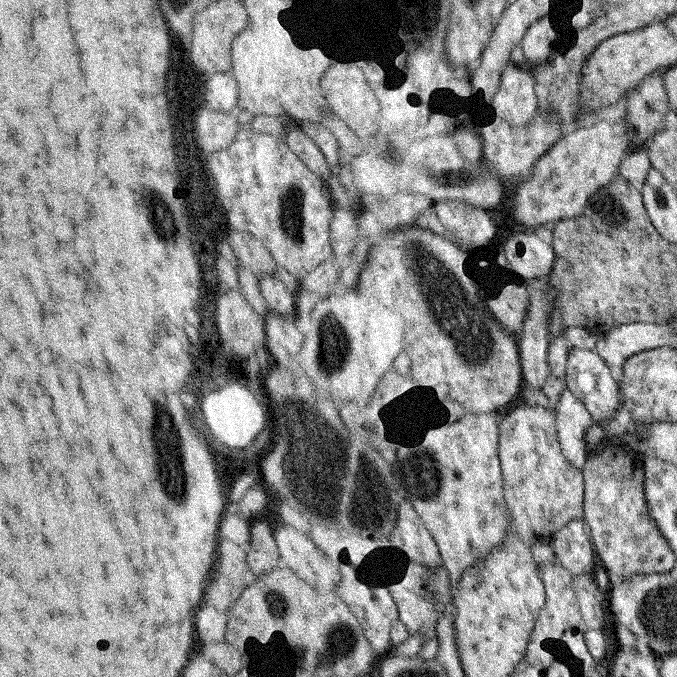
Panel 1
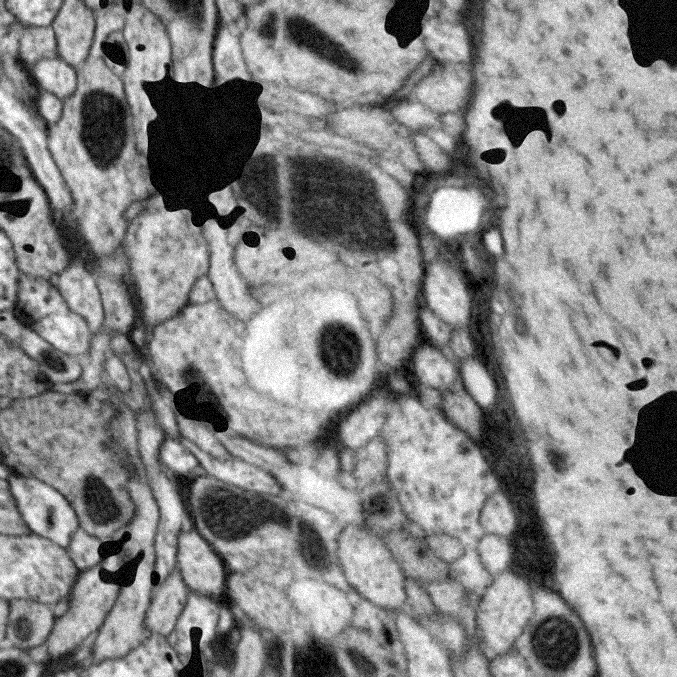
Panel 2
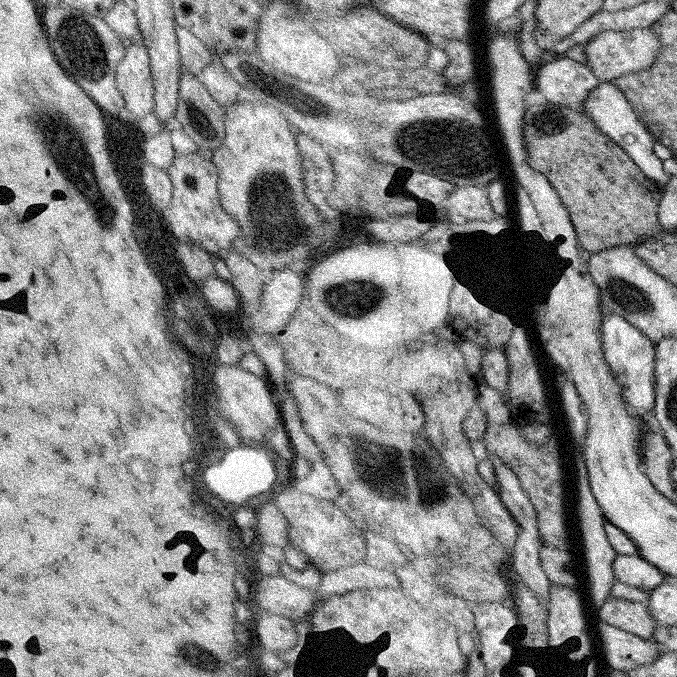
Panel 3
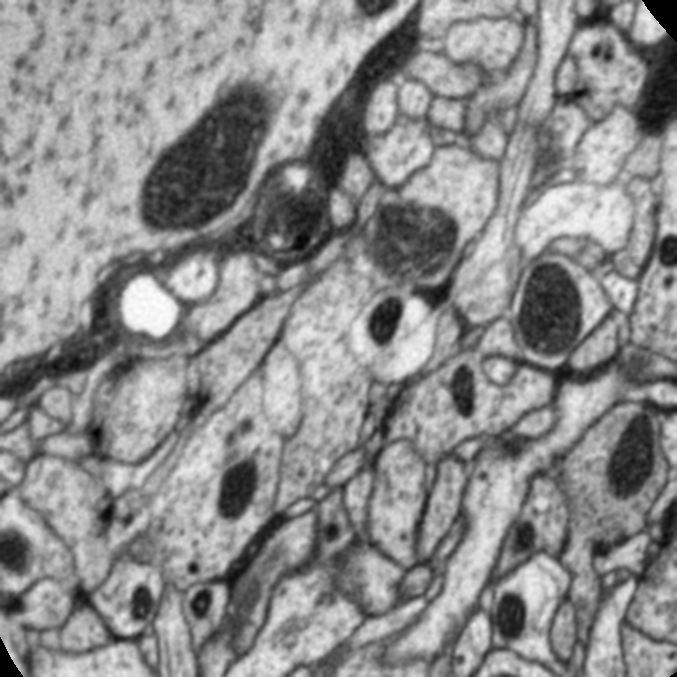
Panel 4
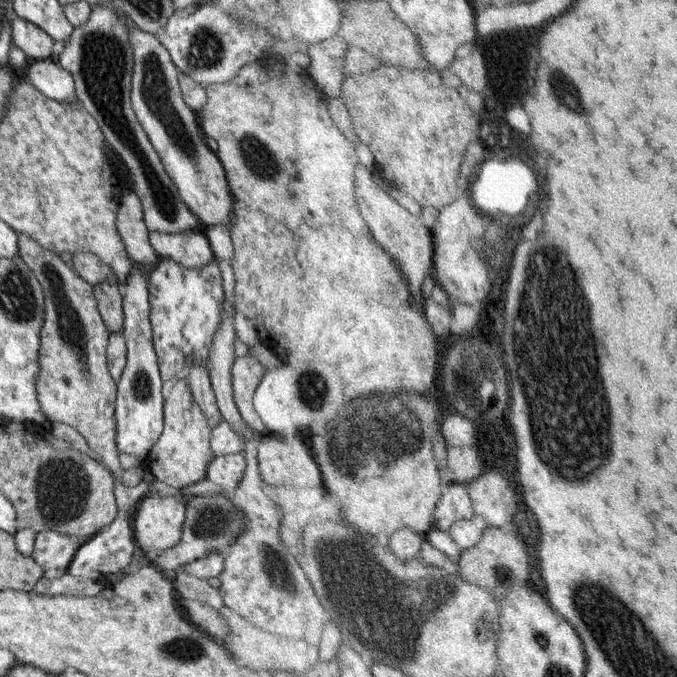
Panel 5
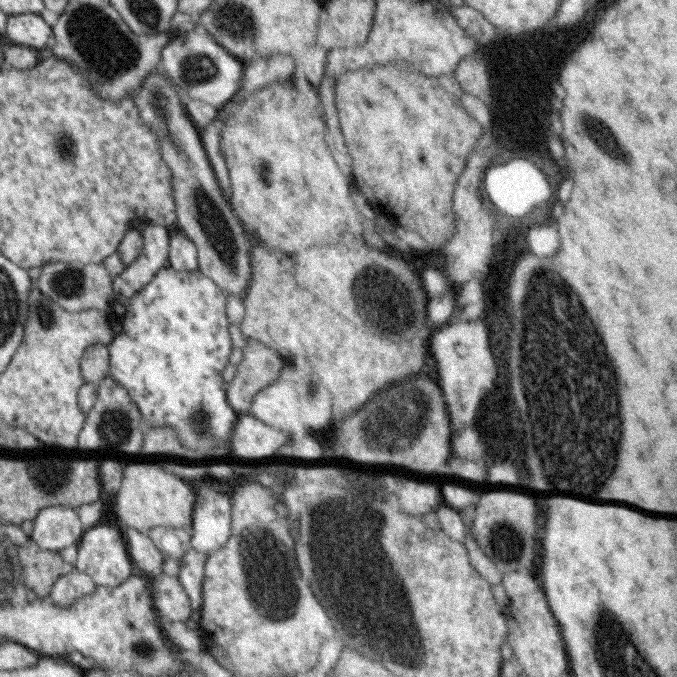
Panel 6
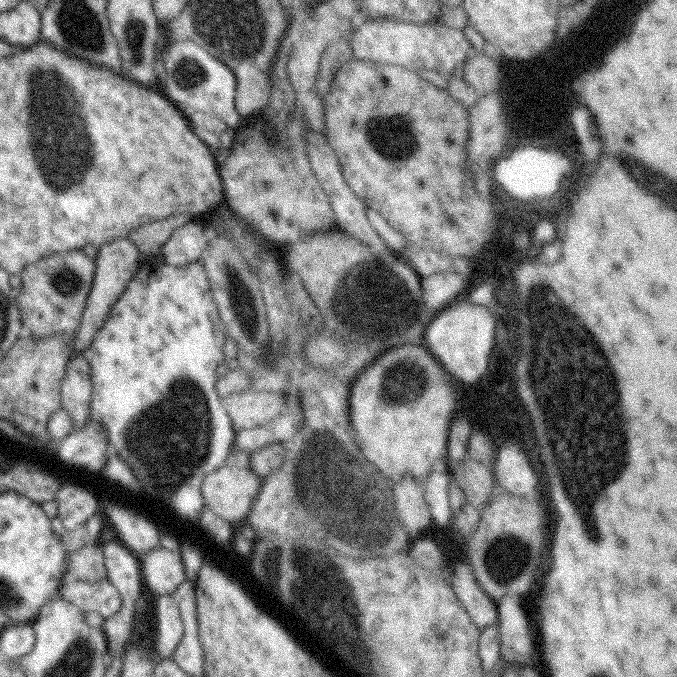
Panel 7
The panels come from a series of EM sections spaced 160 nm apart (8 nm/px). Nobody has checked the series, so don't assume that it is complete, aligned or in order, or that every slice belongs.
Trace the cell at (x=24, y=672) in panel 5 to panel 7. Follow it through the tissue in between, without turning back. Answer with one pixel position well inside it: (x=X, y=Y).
(x=14, y=642)

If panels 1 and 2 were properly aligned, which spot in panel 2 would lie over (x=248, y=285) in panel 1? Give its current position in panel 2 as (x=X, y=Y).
(x=444, y=359)

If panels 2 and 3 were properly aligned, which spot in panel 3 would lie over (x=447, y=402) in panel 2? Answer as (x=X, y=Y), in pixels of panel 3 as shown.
(x=220, y=276)

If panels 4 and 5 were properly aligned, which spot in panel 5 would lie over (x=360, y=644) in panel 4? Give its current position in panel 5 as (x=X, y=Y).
(x=81, y=174)

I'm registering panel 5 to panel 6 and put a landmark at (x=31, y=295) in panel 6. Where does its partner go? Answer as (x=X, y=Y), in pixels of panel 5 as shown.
(x=45, y=282)

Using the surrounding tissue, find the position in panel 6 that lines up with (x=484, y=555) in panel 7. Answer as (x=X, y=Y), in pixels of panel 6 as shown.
(x=494, y=526)

